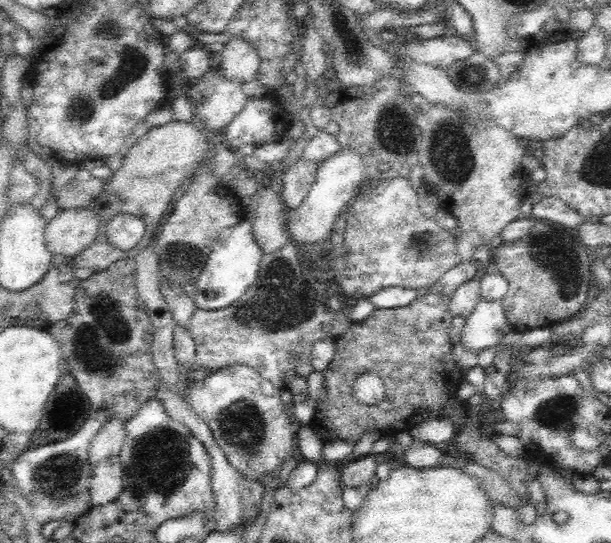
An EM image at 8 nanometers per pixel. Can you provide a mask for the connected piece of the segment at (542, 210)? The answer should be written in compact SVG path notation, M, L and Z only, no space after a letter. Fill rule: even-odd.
M556 196L543 197L539 202L533 204L530 217L535 220L553 220L571 229L578 229L584 219L581 214L569 208Z

